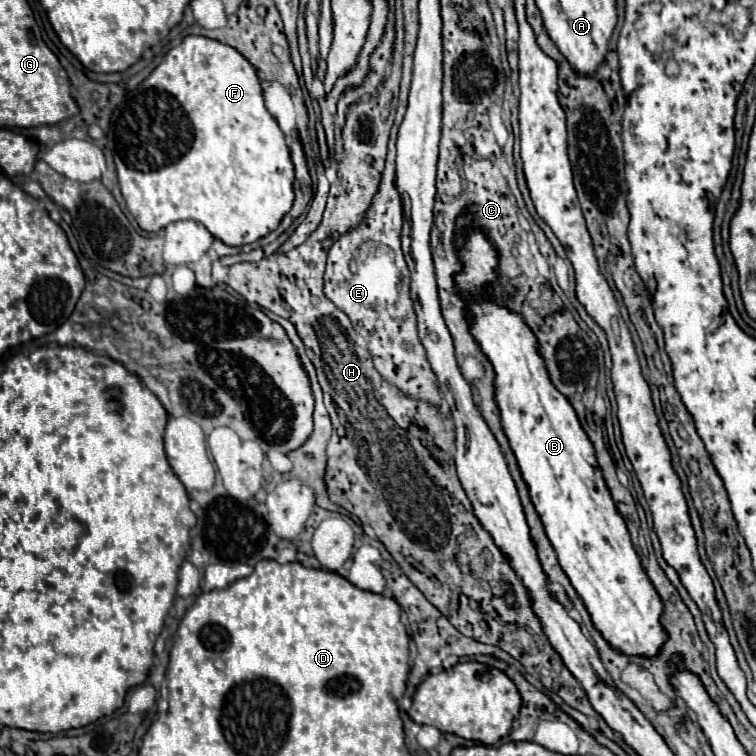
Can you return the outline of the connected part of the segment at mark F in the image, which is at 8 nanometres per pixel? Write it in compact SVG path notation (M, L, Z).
M187 36L187 38L183 38L183 42L179 46L169 50L165 54L163 62L151 72L151 76L139 84L139 88L133 92L131 98L125 100L125 110L113 112L111 130L109 130L107 138L109 138L109 148L115 156L119 188L125 198L127 210L133 214L133 218L145 232L157 232L177 220L195 220L195 222L201 222L215 238L219 238L221 242L227 242L227 246L243 246L243 244L251 244L251 242L267 236L269 232L273 232L279 226L279 222L283 220L283 216L291 210L293 162L289 156L289 148L285 144L285 136L283 136L277 120L265 108L263 88L261 88L261 82L259 82L257 72L251 66L251 62L245 56L241 56L235 48L231 48L219 40L211 40L205 36Z

